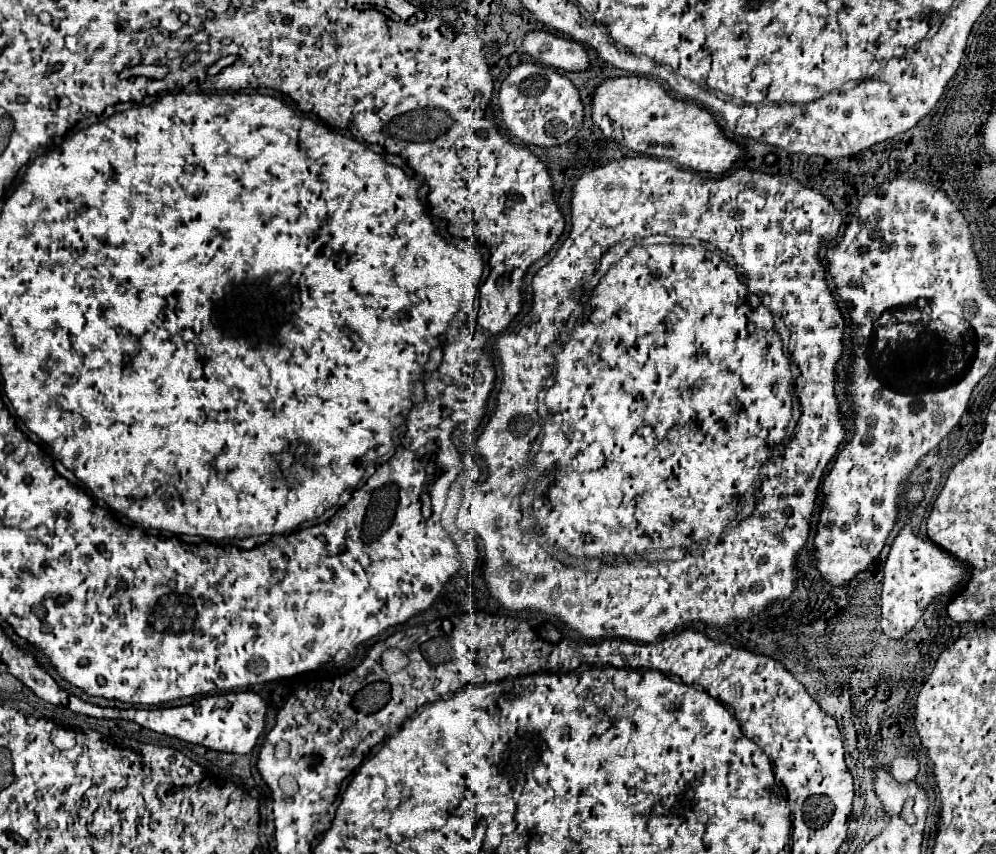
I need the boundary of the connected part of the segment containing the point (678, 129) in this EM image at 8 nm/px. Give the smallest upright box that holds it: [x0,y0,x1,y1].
[593,75,741,173]

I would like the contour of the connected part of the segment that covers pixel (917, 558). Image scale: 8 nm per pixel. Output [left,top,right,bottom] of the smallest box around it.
[881,517,969,639]

